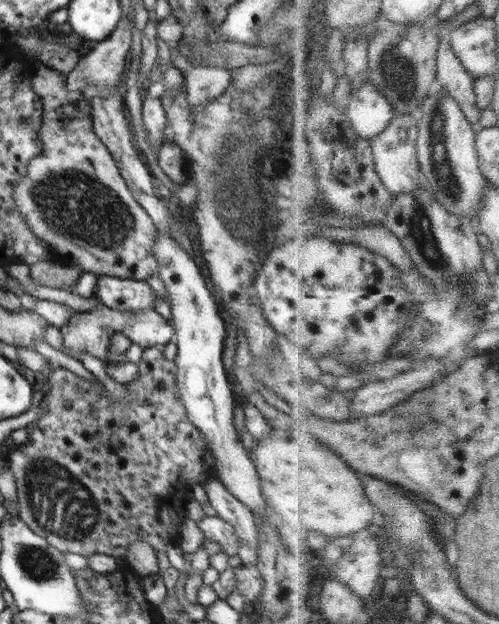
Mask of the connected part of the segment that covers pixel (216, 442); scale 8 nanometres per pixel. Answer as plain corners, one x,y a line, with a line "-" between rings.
155,226
152,250
157,260
157,275
163,281
168,300
171,301
172,325
175,343
178,346
174,364
177,368
176,384
180,392
186,415
205,437
210,458
215,460
217,476
237,500
247,506
253,514
266,518
266,500
261,492
260,480
253,461
247,456
239,441
234,417
233,391
227,381
222,364
225,326
218,304
207,290
197,264
179,244

